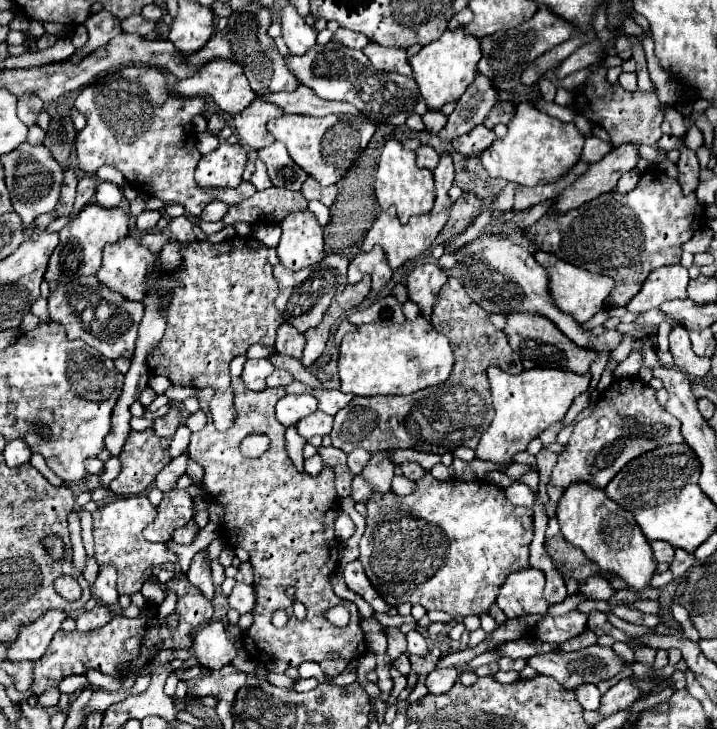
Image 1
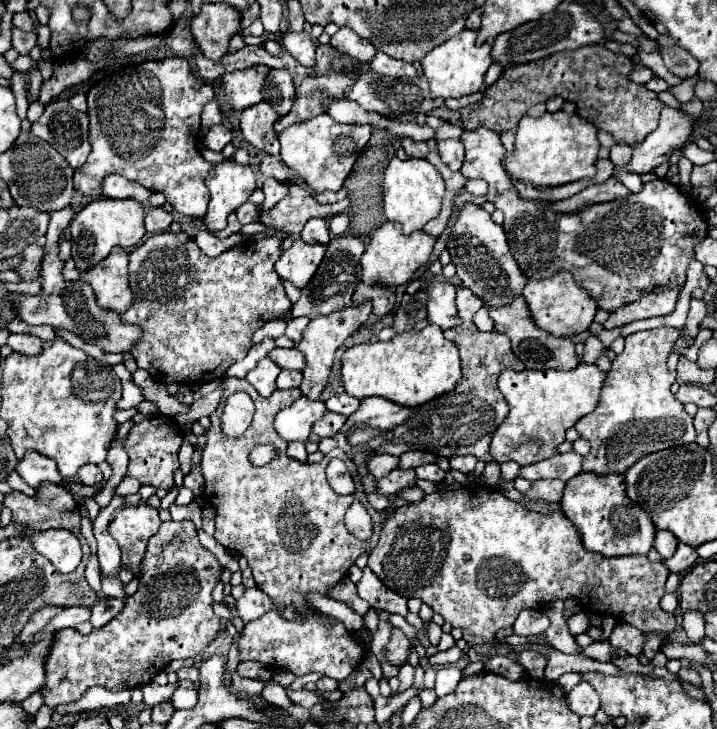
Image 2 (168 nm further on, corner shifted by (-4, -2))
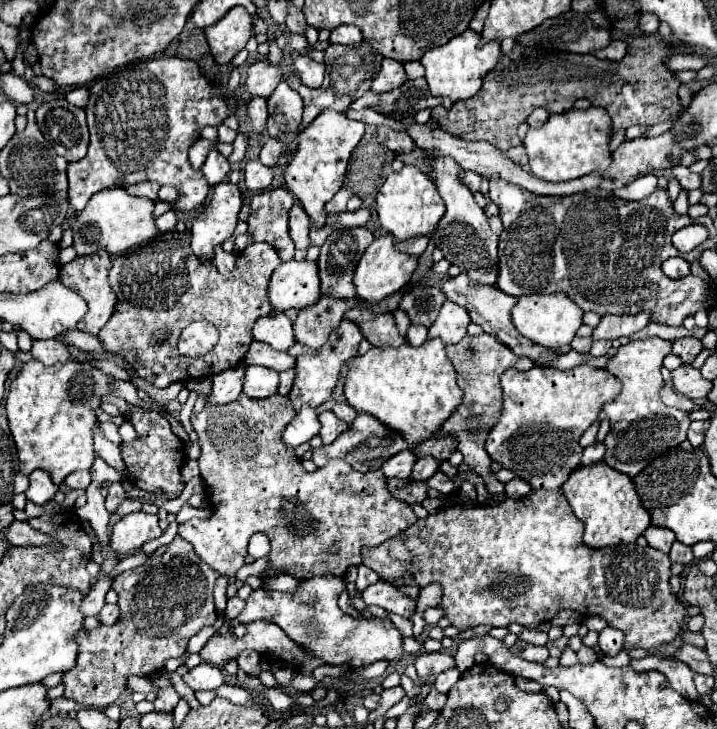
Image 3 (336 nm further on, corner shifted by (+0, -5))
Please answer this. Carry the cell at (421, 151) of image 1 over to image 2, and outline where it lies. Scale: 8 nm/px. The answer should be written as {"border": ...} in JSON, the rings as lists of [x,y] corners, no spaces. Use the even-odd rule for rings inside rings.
{"border":[[[402,139],[402,147],[406,149],[406,153],[408,153],[408,157],[422,157],[422,159],[426,159],[428,157],[428,153],[430,153],[430,147],[428,147],[428,143],[426,141],[412,141],[412,139]]]}

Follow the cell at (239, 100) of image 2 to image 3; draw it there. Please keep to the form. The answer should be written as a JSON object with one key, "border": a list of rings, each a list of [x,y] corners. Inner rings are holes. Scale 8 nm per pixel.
{"border":[[[254,62],[248,68],[248,78],[246,78],[246,92],[250,98],[254,96],[264,96],[268,98],[274,88],[284,80],[284,74],[278,66],[272,66],[270,62]]]}

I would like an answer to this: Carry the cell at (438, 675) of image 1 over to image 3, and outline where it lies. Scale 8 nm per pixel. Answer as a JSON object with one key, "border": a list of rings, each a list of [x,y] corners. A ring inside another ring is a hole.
{"border":[[[452,668],[452,670],[444,670],[442,674],[438,674],[438,678],[436,678],[436,688],[440,690],[440,692],[448,692],[456,682],[458,682],[458,678],[460,678],[460,672],[456,670],[456,668]]]}

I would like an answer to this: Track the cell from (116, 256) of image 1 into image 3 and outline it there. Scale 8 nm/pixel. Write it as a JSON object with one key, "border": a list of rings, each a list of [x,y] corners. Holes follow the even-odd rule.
{"border":[[[102,250],[98,254],[76,256],[72,262],[60,266],[60,282],[64,286],[68,286],[70,290],[74,290],[76,294],[80,294],[88,304],[88,312],[84,314],[82,322],[78,322],[80,332],[98,334],[102,330],[102,326],[108,322],[108,318],[112,316],[112,312],[114,312],[116,294],[108,286],[108,270],[110,270],[110,266],[112,266],[112,258]]]}

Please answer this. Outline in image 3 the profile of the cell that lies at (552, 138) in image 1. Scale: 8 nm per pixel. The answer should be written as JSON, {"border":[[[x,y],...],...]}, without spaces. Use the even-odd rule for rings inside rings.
{"border":[[[590,106],[588,110],[550,114],[540,128],[530,128],[524,138],[530,156],[530,172],[546,182],[566,182],[596,170],[606,170],[612,162],[610,138],[612,120],[604,108]]]}

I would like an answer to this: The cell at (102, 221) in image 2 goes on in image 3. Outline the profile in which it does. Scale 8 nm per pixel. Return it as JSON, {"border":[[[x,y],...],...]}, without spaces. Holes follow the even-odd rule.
{"border":[[[112,186],[94,194],[94,198],[90,198],[86,208],[78,214],[78,222],[74,224],[74,248],[78,256],[92,254],[98,250],[106,250],[110,256],[116,256],[132,246],[140,246],[142,242],[154,238],[158,234],[158,228],[154,224],[152,212],[152,200],[130,196],[120,186]]]}

